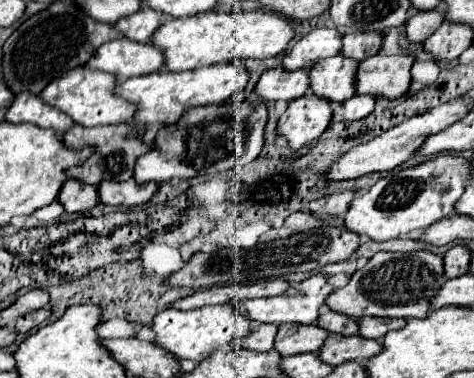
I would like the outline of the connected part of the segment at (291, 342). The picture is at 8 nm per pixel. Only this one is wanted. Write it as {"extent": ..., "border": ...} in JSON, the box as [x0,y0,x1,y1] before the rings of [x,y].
{"extent":[274,323,328,357],"border":[[[290,323],[290,325],[282,325],[278,329],[274,349],[282,357],[298,355],[298,353],[306,353],[306,351],[318,351],[324,345],[326,337],[328,337],[328,333],[324,329],[318,329],[318,325]]]}

